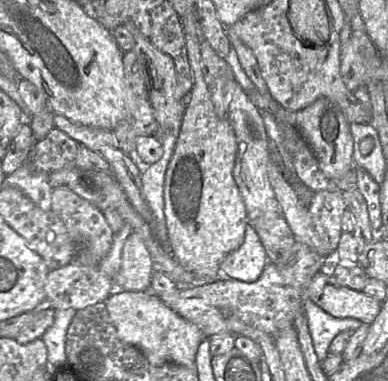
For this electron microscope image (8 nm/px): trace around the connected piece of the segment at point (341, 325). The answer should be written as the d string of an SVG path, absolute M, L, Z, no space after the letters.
M305 299L306 314L312 342L320 362L329 355L329 347L333 339L344 331L355 331L363 322L352 318L339 319L325 312L312 300Z

